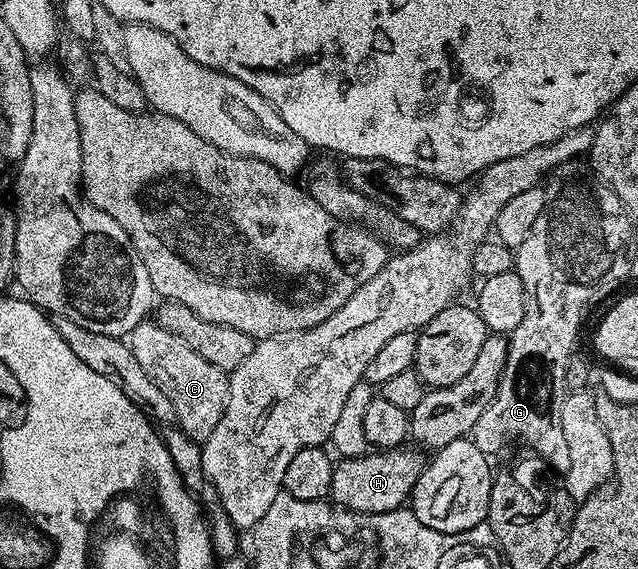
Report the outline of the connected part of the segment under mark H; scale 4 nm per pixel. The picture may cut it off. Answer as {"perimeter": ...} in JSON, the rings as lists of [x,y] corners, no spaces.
{"perimeter":[[[402,446],[400,448],[386,448],[384,450],[370,450],[364,456],[347,456],[338,459],[333,465],[329,496],[332,503],[350,512],[390,512],[396,508],[406,507],[407,501],[412,497],[413,487],[424,470],[426,457],[416,452],[416,447]]]}

